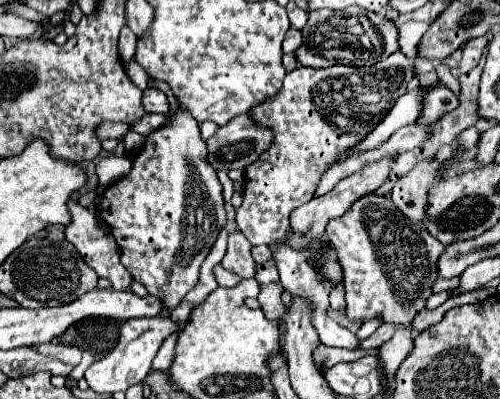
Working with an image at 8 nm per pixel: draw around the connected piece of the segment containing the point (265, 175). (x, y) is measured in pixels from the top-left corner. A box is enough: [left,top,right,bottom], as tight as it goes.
[237,50,415,246]

